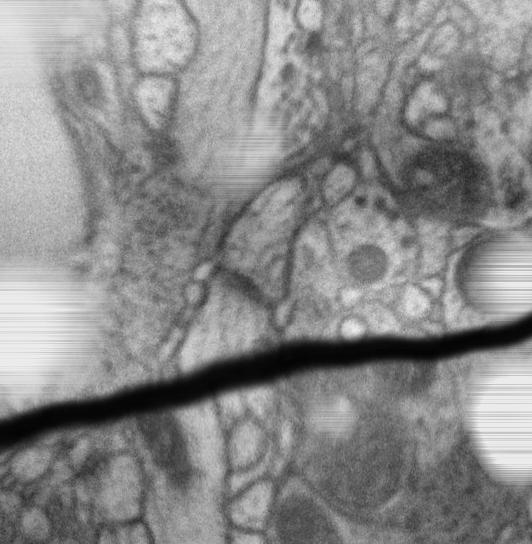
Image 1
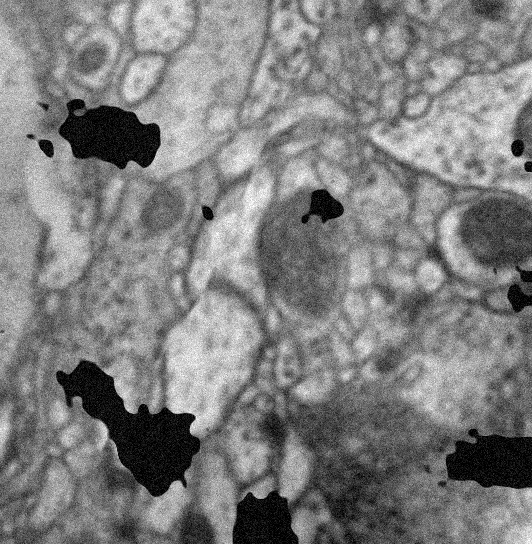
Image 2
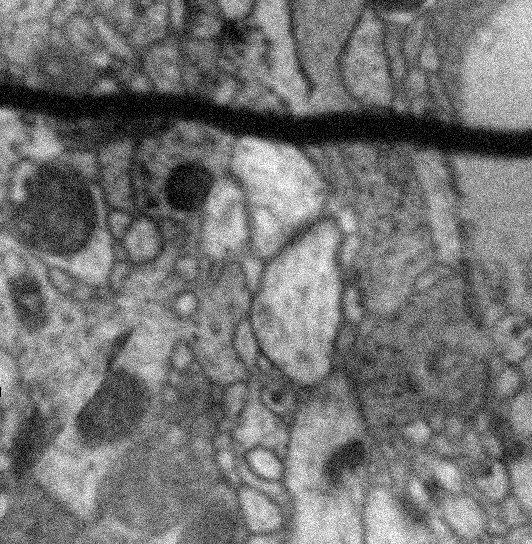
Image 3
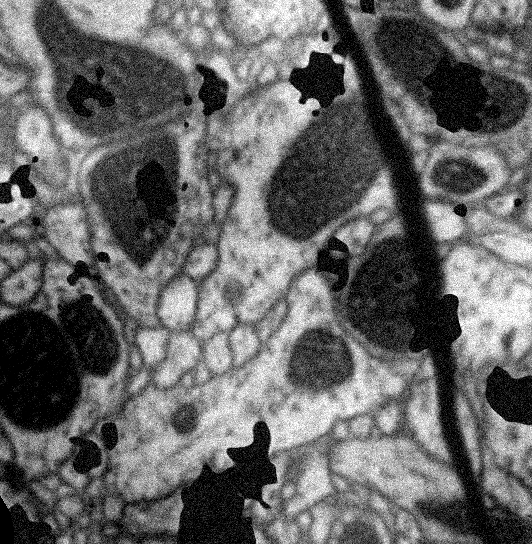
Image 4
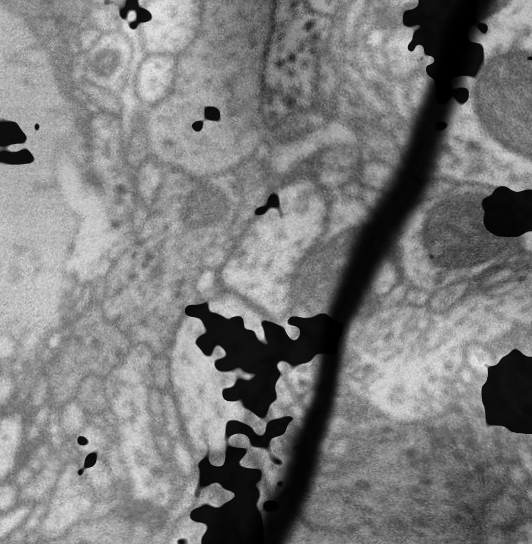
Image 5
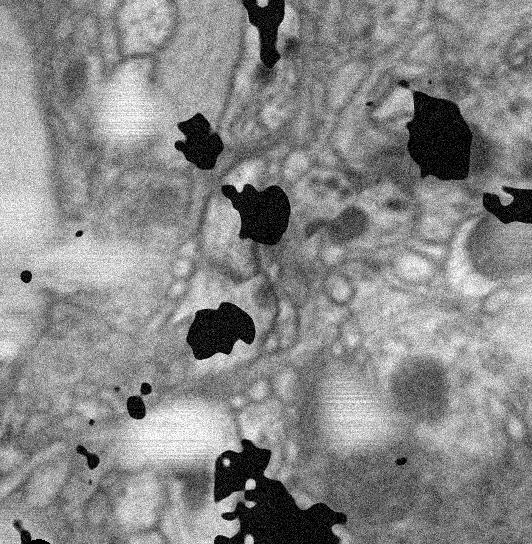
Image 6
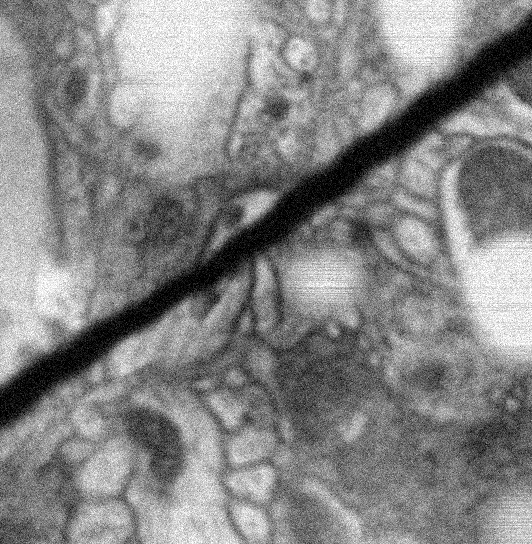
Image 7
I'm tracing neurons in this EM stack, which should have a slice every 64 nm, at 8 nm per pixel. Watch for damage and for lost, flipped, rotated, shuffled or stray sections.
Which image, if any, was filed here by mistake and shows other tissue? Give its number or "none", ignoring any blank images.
4

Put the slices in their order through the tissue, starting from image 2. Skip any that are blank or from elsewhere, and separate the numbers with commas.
2, 5, 7, 6, 1, 3

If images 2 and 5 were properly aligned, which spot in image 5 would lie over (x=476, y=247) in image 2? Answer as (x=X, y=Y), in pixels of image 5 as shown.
(x=439, y=245)

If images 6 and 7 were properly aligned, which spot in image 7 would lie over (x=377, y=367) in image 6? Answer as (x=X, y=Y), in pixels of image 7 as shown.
(x=381, y=357)

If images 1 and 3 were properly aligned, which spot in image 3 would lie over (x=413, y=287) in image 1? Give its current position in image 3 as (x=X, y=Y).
(x=138, y=221)

